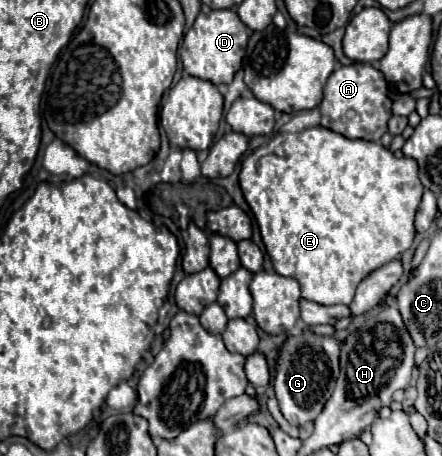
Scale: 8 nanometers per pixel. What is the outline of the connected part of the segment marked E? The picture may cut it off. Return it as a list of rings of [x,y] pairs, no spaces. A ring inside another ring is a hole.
[[[322,126],[298,134],[278,134],[268,148],[246,156],[240,188],[258,222],[274,270],[298,280],[302,298],[318,304],[350,304],[360,280],[410,248],[416,234],[414,214],[424,192],[416,160],[396,158],[378,142],[348,140]]]

